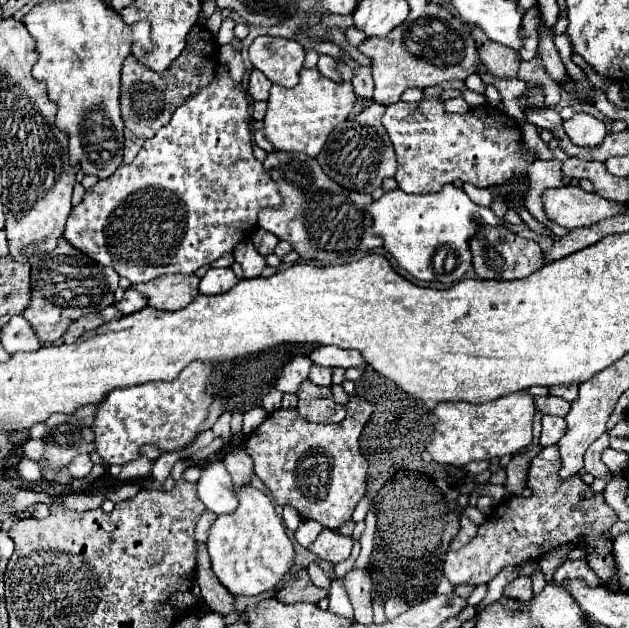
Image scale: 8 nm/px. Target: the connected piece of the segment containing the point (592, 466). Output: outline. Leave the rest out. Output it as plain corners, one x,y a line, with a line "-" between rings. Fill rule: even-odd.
605,432
603,436
599,436
585,452
585,472
593,474
595,478
609,478
609,468
601,462
601,452
609,446
609,434

